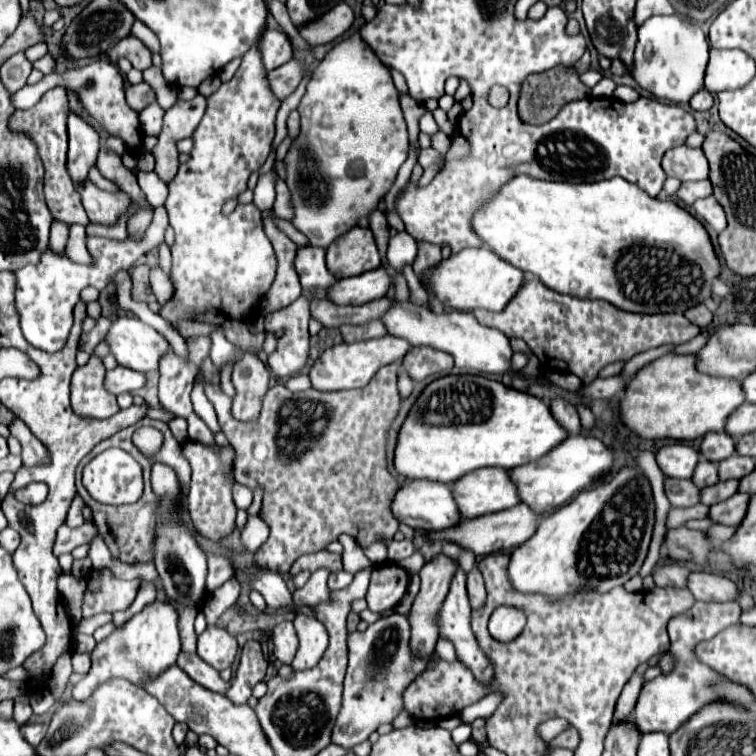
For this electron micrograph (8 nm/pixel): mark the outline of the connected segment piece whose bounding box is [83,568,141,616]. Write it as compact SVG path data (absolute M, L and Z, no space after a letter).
M101 568L101 590L97 594L87 592L83 602L83 616L95 616L99 612L127 610L139 590L139 580L119 580L109 570Z

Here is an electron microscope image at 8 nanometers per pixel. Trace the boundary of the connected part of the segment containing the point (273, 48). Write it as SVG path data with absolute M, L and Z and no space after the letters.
M269 26L261 34L261 40L257 42L257 50L261 54L265 70L275 70L293 58L291 42L287 40L285 32L281 32L273 26Z

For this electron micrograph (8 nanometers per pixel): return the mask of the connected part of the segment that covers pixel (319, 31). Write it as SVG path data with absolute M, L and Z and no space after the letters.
M337 4L337 8L333 8L333 12L327 12L321 20L317 20L313 28L301 28L301 36L313 46L329 44L343 36L353 26L353 22L355 22L353 8L347 4Z

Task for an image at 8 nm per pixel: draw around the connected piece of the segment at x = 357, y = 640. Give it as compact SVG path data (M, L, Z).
M391 614L373 622L365 632L353 632L347 636L349 666L343 690L343 708L333 728L333 742L343 748L367 740L379 724L391 722L401 710L401 692L423 670L421 660L413 660L409 654L409 622L403 614Z

